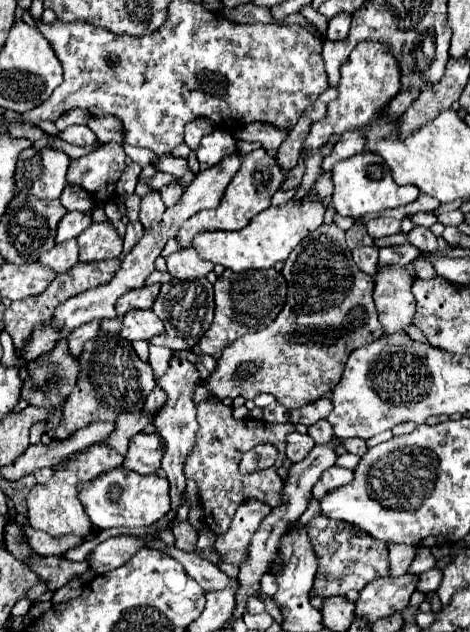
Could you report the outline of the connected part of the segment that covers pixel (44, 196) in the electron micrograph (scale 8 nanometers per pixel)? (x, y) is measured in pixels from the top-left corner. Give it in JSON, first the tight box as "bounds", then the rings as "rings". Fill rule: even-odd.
{"bounds":[16,148,70,202],"rings":[[[26,148],[16,164],[16,192],[26,198],[52,202],[66,186],[70,158],[54,148]]]}

